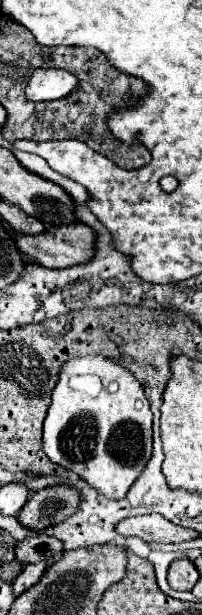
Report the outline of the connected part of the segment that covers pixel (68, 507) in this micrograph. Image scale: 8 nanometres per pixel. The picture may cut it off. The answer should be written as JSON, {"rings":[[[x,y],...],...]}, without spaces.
{"rings":[[[52,486],[42,488],[40,492],[32,492],[28,502],[24,504],[18,520],[22,526],[38,532],[48,526],[54,526],[66,520],[72,512],[76,512],[80,504],[80,490],[74,486]]]}

